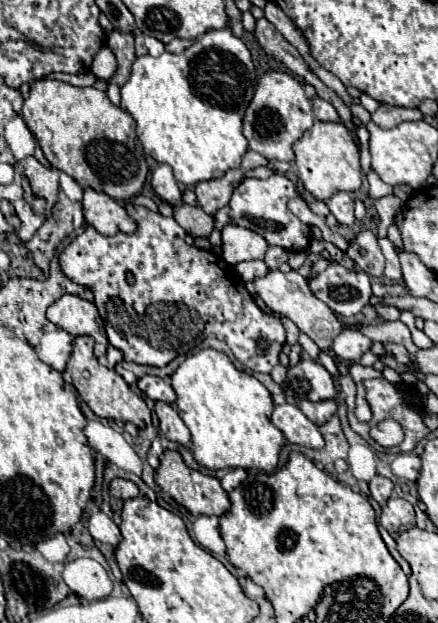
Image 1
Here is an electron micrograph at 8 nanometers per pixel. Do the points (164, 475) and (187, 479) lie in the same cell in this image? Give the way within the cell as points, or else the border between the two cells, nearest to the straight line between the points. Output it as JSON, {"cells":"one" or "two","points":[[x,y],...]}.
{"cells":"one","points":[[165,474]]}

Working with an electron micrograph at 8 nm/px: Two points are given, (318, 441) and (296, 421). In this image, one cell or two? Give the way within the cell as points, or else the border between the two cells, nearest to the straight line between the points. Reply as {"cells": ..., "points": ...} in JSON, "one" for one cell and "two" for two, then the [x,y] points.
{"cells":"one","points":[[309,426]]}

